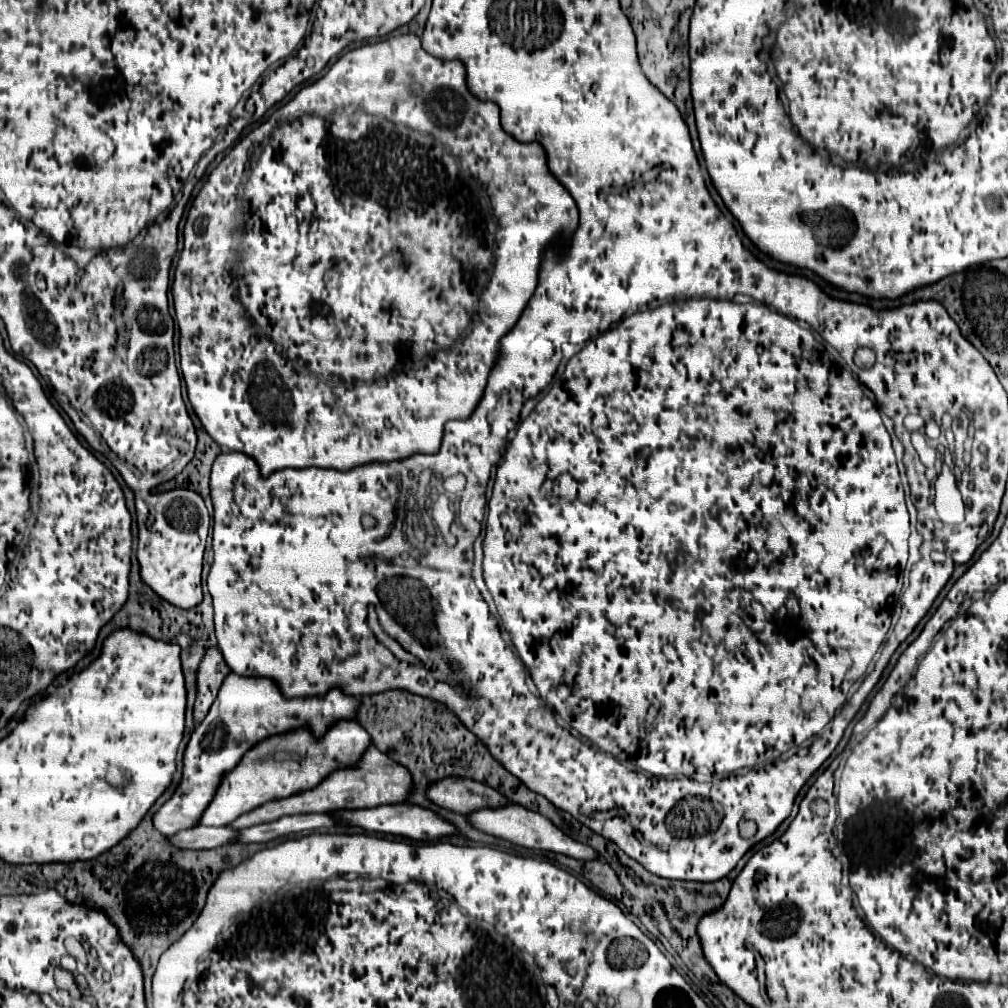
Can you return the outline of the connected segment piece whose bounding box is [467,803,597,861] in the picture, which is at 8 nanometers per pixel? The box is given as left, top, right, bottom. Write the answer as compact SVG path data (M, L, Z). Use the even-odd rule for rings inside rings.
M509 803L509 807L483 807L477 809L473 813L467 815L467 821L471 823L471 827L475 827L477 831L483 831L487 835L499 837L499 839L507 839L515 845L527 847L527 849L543 849L543 851L555 851L555 853L563 853L575 859L597 859L597 855L593 853L591 847L569 839L561 829L557 829L549 819L545 819L543 815L537 815L537 811L529 811L527 807L521 807L519 803Z

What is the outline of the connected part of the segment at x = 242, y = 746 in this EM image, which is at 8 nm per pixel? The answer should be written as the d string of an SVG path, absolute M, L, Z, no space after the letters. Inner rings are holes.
M231 673L223 681L223 687L209 715L201 725L195 727L183 755L181 783L177 785L171 799L165 801L153 815L153 825L163 835L173 835L181 829L195 827L217 789L221 775L233 769L247 749L251 749L265 737L297 729L303 723L309 725L313 735L323 735L327 731L325 727L333 725L335 721L353 719L357 713L357 705L359 699L347 697L339 689L329 691L323 699L285 699L271 679L241 677L237 673Z

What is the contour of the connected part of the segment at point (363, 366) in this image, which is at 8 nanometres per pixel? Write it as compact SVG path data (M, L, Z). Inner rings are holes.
M413 33L389 37L385 41L347 51L319 81L303 87L285 107L277 109L261 127L253 129L231 149L219 167L213 169L189 209L183 229L185 247L175 269L173 301L181 331L181 373L193 411L201 419L207 433L221 447L253 457L263 475L271 475L273 471L287 467L325 467L347 471L361 463L397 461L415 453L437 453L443 437L443 425L449 419L467 419L473 413L473 407L477 407L487 385L487 375L497 359L501 337L517 323L527 301L535 293L539 263L545 247L553 241L553 237L563 233L569 235L569 231L575 231L575 227L575 201L549 173L543 147L537 143L517 143L501 129L499 107L491 101L479 101L469 93L465 85L465 67L461 61L441 61L431 57L423 51L421 39ZM387 75L409 75L409 83L405 81L393 85L393 81L387 81ZM365 81L373 81L369 83L371 87L363 87ZM351 111L361 113L355 115ZM407 127L437 131L437 139L443 145L431 135ZM263 133L267 135L267 147L261 141ZM255 143L261 145L261 155L257 157L255 165L251 165L249 159ZM451 153L461 161L465 171L473 173L479 183L461 171L459 161Z

